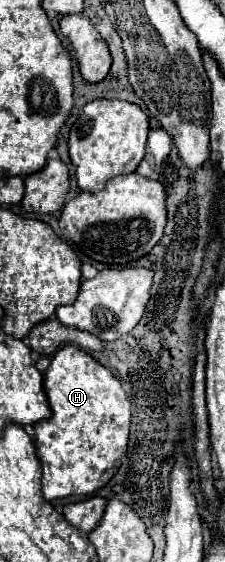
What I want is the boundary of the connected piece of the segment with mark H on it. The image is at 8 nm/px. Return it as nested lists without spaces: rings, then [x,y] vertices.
[[[77,346],[57,350],[45,372],[45,392],[53,418],[35,424],[37,456],[43,466],[43,496],[47,500],[91,496],[109,484],[127,452],[131,422],[129,398],[111,370]]]

